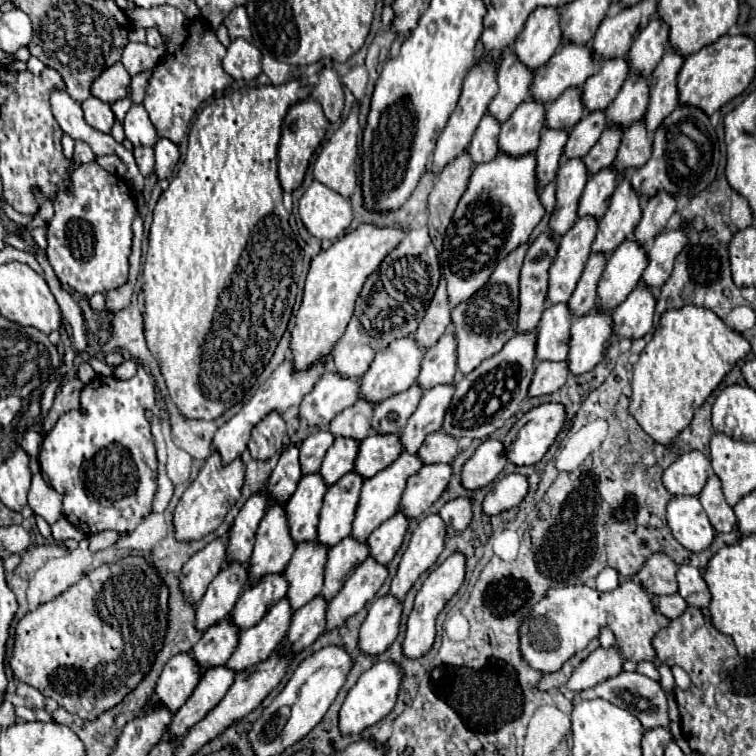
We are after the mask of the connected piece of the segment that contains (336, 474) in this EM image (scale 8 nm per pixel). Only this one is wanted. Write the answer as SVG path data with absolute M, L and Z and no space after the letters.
M336 439L334 445L328 449L320 467L320 477L324 479L324 483L332 487L346 473L350 473L356 455L358 455L358 443L354 443L354 439Z

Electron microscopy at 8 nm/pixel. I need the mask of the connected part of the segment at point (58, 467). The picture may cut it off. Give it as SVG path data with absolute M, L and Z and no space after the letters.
M138 363L138 373L128 381L98 375L80 393L80 405L86 411L86 415L80 415L80 411L64 413L54 425L54 429L44 437L38 455L40 469L48 477L50 487L54 491L66 493L62 513L82 533L92 535L110 529L116 531L120 537L126 537L136 529L136 525L144 517L150 515L152 497L158 487L156 483L158 461L146 411L154 407L154 401L156 401L154 381L146 373L142 363Z

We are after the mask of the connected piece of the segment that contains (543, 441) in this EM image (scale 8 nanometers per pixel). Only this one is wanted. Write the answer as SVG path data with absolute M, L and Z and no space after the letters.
M546 403L522 415L504 437L508 463L516 467L538 463L564 425L564 407Z

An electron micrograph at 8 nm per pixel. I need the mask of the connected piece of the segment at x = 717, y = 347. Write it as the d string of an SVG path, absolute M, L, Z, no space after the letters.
M698 305L668 309L662 313L658 329L634 365L630 415L656 443L672 443L690 425L694 411L748 351L750 343L710 309Z

